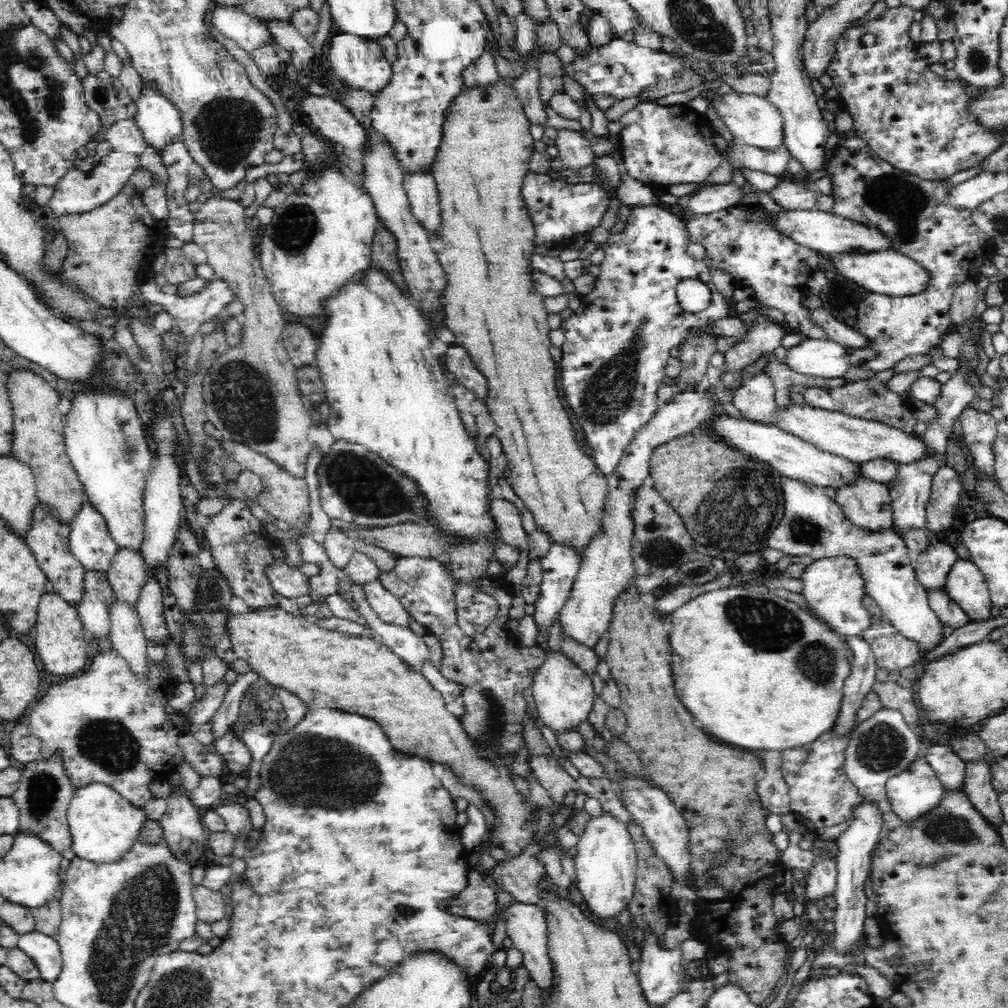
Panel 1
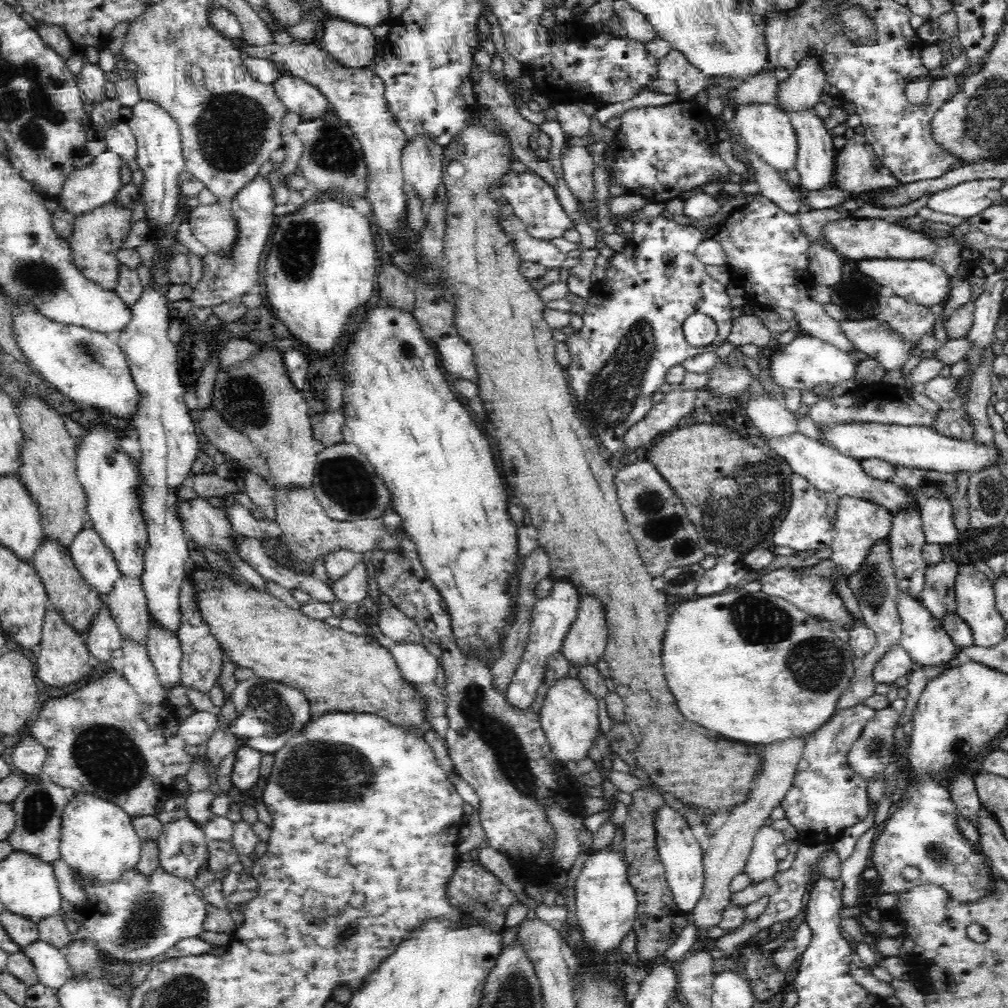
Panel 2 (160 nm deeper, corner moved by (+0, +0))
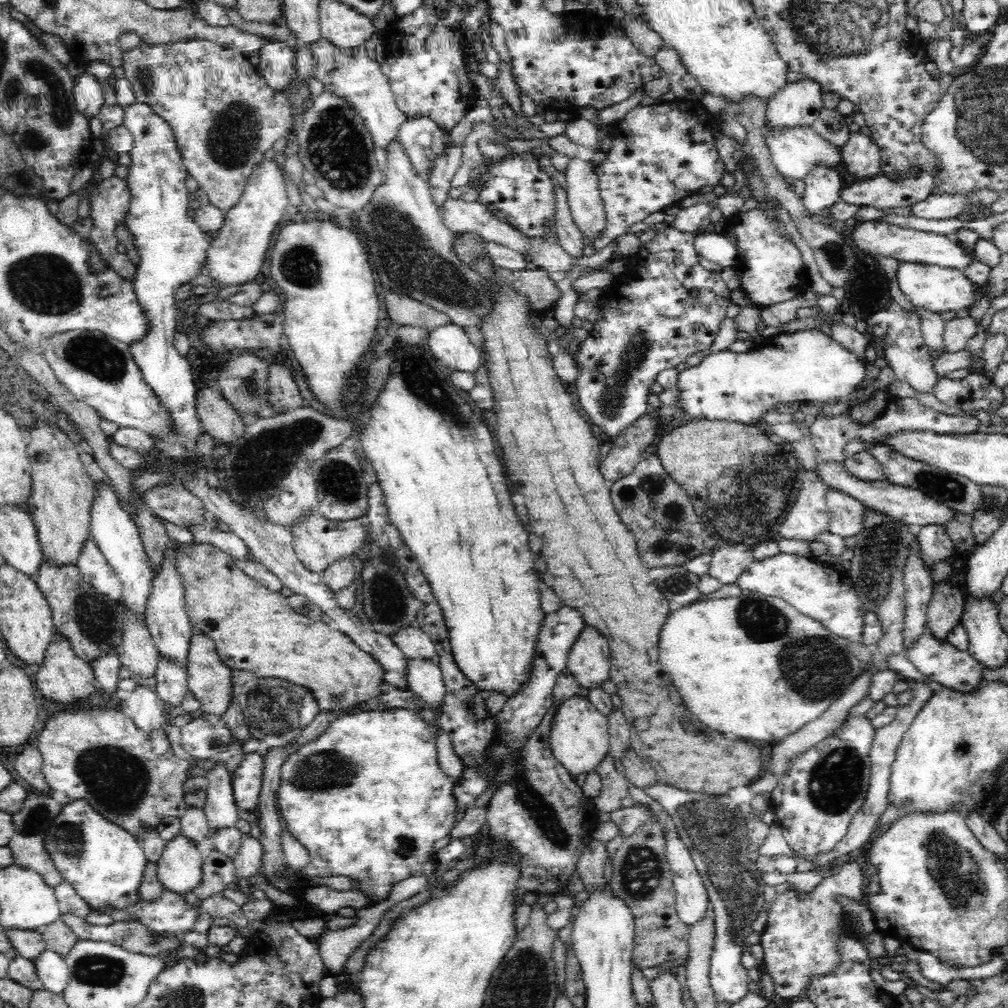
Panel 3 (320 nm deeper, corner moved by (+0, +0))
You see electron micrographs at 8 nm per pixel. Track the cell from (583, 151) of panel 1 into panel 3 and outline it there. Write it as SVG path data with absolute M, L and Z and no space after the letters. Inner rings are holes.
M578 157L569 160L565 171L567 202L574 223L586 238L597 239L607 226L596 164Z

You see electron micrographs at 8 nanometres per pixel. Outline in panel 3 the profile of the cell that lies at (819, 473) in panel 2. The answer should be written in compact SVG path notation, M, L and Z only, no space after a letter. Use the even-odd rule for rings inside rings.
M817 456L819 466L815 468L818 477L822 479L824 485L829 489L838 489L842 493L846 493L862 504L879 513L887 514L892 520L902 521L909 527L915 529L926 524L948 524L956 511L942 503L938 503L936 499L924 494L918 489L911 489L907 486L900 486L886 480L866 481L853 475L852 472L846 470L845 464L822 461Z

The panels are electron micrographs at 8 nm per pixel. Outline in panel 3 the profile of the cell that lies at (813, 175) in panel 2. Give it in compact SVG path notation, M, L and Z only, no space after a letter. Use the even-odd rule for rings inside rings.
M819 163L814 168L815 170L804 178L806 191L802 201L809 215L823 222L828 217L828 209L841 200L845 183L840 176L840 170L836 171L833 166Z

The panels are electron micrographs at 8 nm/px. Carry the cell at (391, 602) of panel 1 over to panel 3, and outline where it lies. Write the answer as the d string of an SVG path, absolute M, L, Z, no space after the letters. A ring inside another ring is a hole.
M416 625L406 626L390 638L408 659L431 659L437 654L434 641Z

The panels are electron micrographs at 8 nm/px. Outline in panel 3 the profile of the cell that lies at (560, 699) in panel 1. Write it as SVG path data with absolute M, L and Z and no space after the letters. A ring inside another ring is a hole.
M579 695L564 698L553 714L555 718L551 724L549 743L554 758L564 765L573 777L596 771L596 766L607 758L609 753L607 717L598 712L588 698Z

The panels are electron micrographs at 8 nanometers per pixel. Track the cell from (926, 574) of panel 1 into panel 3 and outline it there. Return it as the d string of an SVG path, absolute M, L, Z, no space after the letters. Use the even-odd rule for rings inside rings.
M951 580L934 584L926 612L927 630L931 636L942 642L947 640L950 630L961 624L965 602L964 587Z

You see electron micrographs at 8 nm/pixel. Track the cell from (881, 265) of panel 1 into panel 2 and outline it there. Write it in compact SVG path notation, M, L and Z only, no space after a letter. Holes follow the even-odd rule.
M867 259L855 262L858 270L870 276L880 286L890 286L896 297L905 298L908 302L922 306L935 306L950 298L952 282L932 261L923 259Z

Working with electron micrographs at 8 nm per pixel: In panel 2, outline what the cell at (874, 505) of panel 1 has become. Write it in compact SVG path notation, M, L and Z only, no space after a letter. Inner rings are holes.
M851 496L839 497L836 510L836 522L833 543L832 562L838 564L844 578L852 577L865 564L865 556L876 542L888 538L891 531L892 514L876 502Z

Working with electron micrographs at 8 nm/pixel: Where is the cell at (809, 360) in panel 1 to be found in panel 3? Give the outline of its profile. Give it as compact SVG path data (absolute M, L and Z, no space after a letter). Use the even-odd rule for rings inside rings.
M819 328L800 330L795 333L780 332L772 338L768 337L761 345L748 352L736 353L726 349L707 354L698 366L689 366L679 372L675 384L680 391L680 398L675 404L691 418L718 419L740 424L763 425L762 416L772 412L776 404L782 402L836 402L851 398L854 388L866 378L866 364L858 356L846 350L840 343Z

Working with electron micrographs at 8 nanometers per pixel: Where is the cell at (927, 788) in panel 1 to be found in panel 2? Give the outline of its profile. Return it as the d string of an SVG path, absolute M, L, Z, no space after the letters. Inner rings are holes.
M918 780L908 784L908 792L902 796L900 802L896 801L898 810L894 810L892 816L885 820L886 828L874 839L869 865L876 868L877 874L882 877L877 892L879 895L898 896L904 890L910 890L912 886L934 883L943 888L954 902L976 902L992 892L994 888L993 868L987 856L981 849L978 849L978 845L968 841L960 831L958 821L956 821L957 808L946 786L940 781L924 780L924 782L928 784L922 784Z

